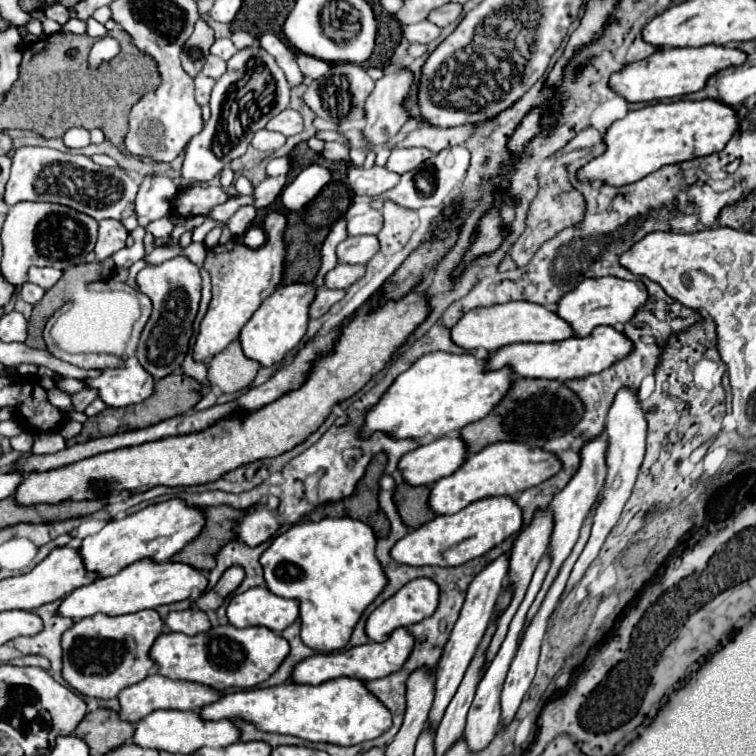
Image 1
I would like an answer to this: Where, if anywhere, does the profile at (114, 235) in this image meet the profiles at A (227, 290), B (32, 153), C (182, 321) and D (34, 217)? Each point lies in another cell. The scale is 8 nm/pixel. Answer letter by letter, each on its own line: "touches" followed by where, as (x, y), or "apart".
A: apart
B: touches (110, 219)
C: apart
D: touches (97, 236)

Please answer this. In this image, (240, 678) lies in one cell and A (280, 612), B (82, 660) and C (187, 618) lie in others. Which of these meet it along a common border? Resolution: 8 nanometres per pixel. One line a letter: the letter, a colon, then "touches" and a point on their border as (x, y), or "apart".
A: touches (255, 625)
B: touches (152, 645)
C: touches (189, 634)

